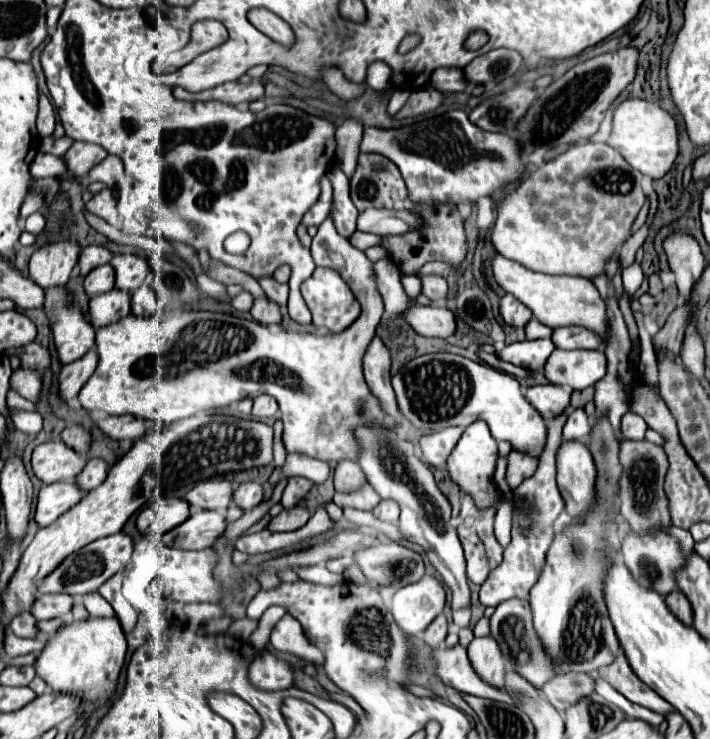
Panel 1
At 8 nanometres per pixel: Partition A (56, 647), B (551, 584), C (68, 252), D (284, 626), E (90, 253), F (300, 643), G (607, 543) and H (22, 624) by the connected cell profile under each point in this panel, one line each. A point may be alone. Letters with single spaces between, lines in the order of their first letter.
A
B G
C
D F
E
H

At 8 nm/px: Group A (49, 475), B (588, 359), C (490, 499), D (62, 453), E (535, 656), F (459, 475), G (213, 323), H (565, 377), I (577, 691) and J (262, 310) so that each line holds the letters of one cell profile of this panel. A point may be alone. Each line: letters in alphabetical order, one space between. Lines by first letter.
A D
B H
C F
E
G
I
J

